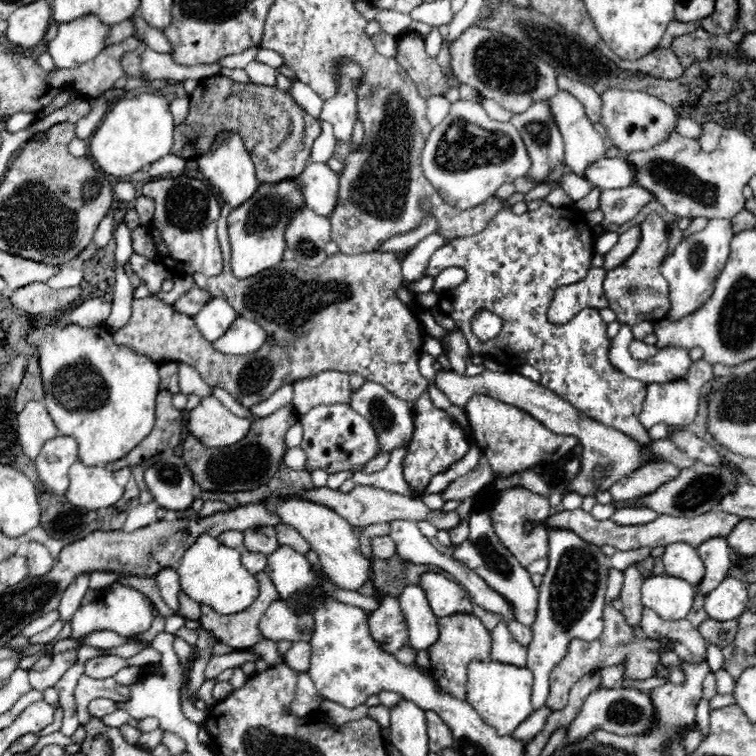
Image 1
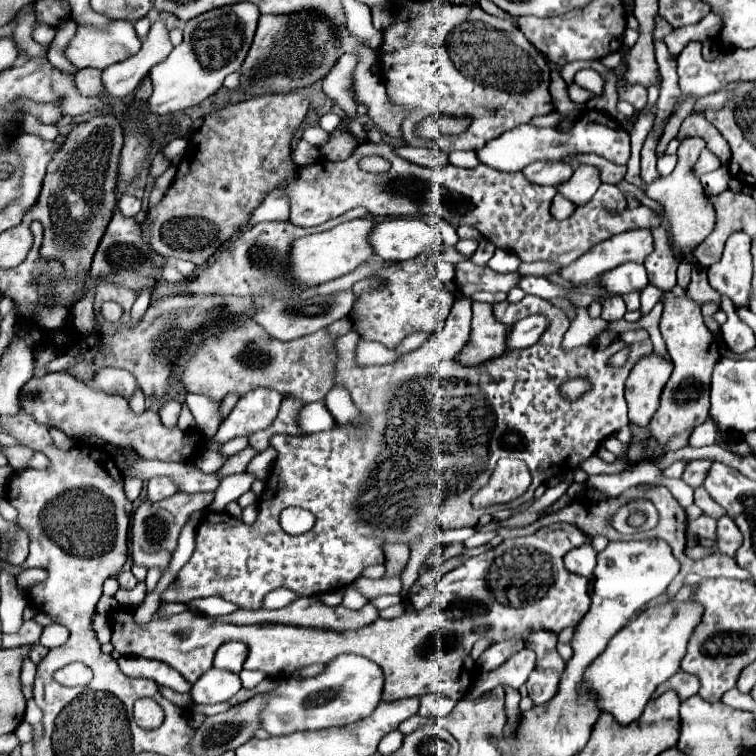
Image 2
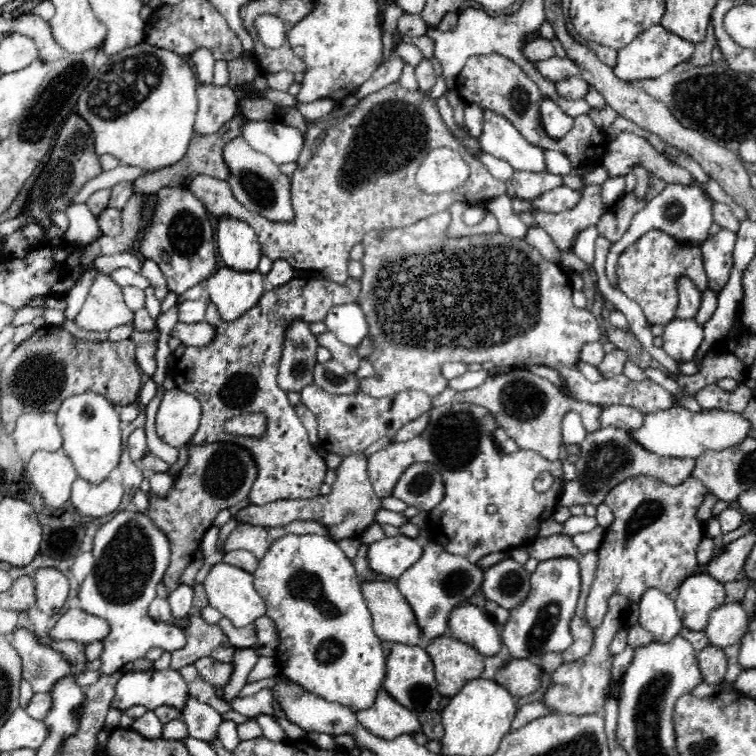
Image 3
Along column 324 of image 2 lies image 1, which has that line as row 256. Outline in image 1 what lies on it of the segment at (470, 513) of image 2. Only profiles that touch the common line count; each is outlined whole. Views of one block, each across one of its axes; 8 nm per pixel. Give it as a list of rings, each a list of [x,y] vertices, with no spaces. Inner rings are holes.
[[[542,200],[538,210],[522,216],[516,216],[510,208],[500,208],[498,216],[482,232],[456,238],[436,250],[428,262],[426,276],[438,276],[450,266],[466,272],[466,280],[448,290],[448,298],[440,298],[438,306],[464,332],[472,354],[506,358],[512,368],[522,362],[538,368],[540,382],[574,408],[596,422],[622,430],[640,444],[648,444],[650,436],[638,420],[646,386],[608,362],[610,340],[606,338],[606,324],[598,310],[582,310],[576,322],[560,326],[546,320],[546,310],[556,288],[584,280],[592,268],[592,256],[594,234],[584,214],[576,208],[554,208]],[[480,310],[494,312],[502,318],[500,334],[488,342],[480,342],[470,332],[470,322]]]

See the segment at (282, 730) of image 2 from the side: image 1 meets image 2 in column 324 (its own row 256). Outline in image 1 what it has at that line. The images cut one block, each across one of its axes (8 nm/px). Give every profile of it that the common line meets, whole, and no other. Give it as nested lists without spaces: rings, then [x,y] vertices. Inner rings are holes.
[[[724,218],[710,220],[704,230],[690,234],[688,238],[682,238],[680,244],[674,248],[674,252],[662,260],[660,272],[670,284],[672,308],[666,316],[668,320],[680,320],[682,316],[688,316],[698,306],[702,306],[702,302],[706,302],[706,298],[714,290],[714,280],[718,278],[718,272],[722,272],[722,268],[728,260],[732,236],[734,236],[734,232],[732,232],[730,220],[724,220]]]

